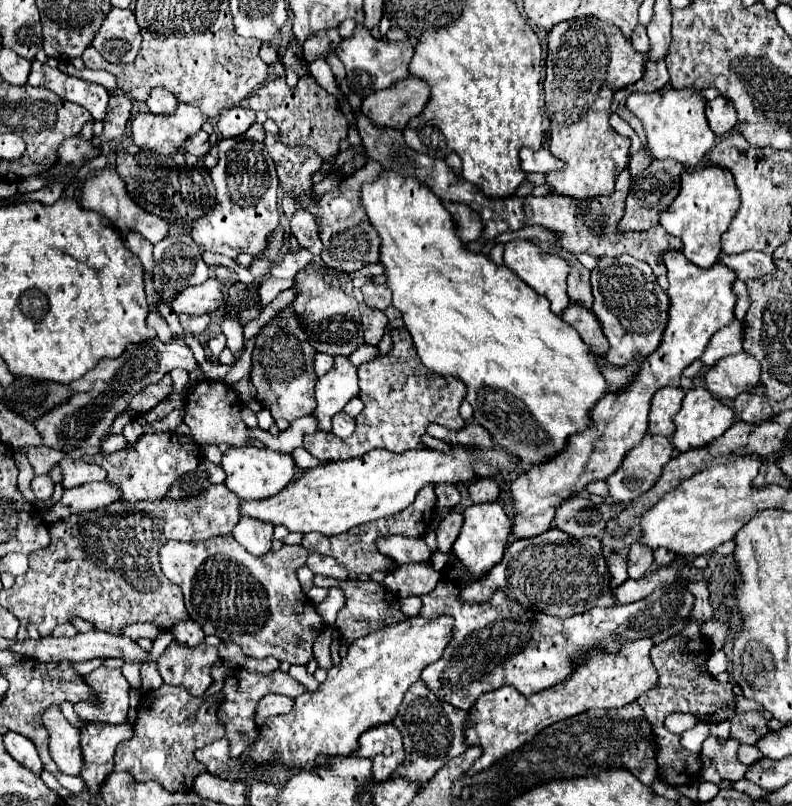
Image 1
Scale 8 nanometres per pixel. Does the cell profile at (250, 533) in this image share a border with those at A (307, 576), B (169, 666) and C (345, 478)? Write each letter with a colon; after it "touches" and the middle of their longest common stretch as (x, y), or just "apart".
A: apart
B: apart
C: touches (259, 520)

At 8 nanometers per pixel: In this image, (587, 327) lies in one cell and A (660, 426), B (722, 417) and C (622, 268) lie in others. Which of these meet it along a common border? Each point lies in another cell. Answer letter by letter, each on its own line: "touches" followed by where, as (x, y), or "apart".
A: apart
B: apart
C: touches (602, 330)

